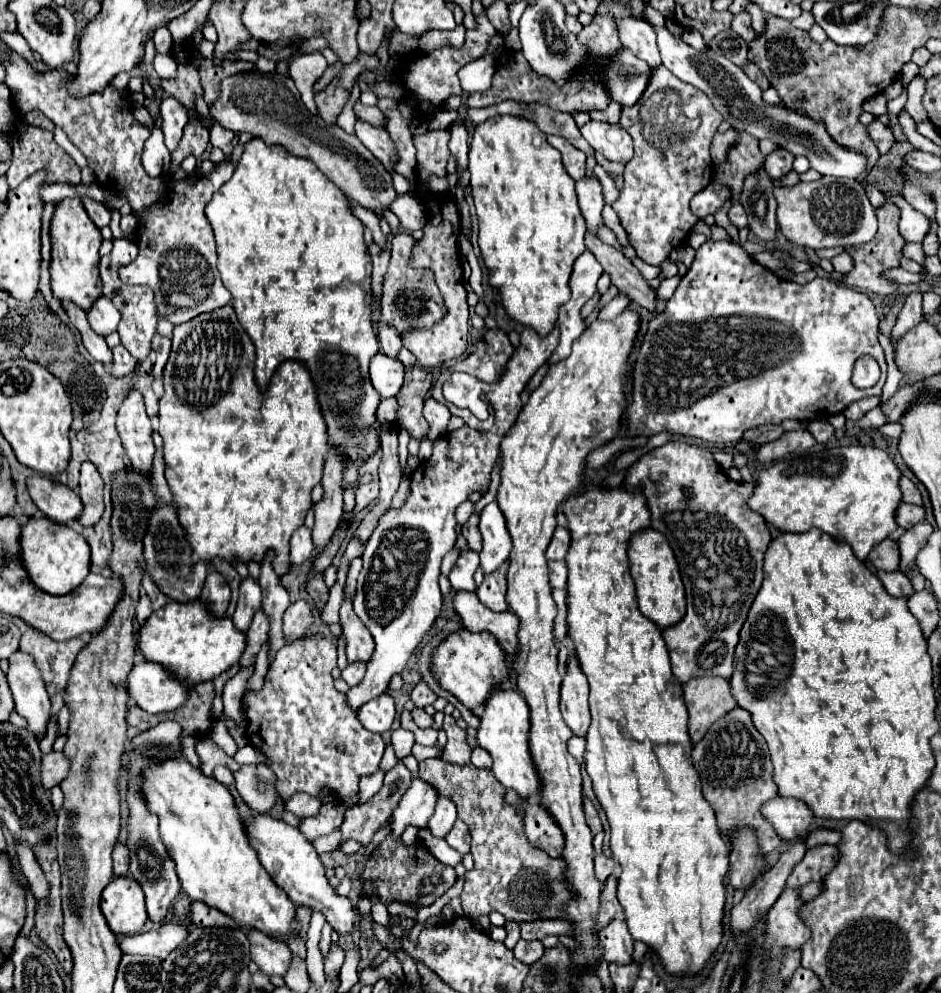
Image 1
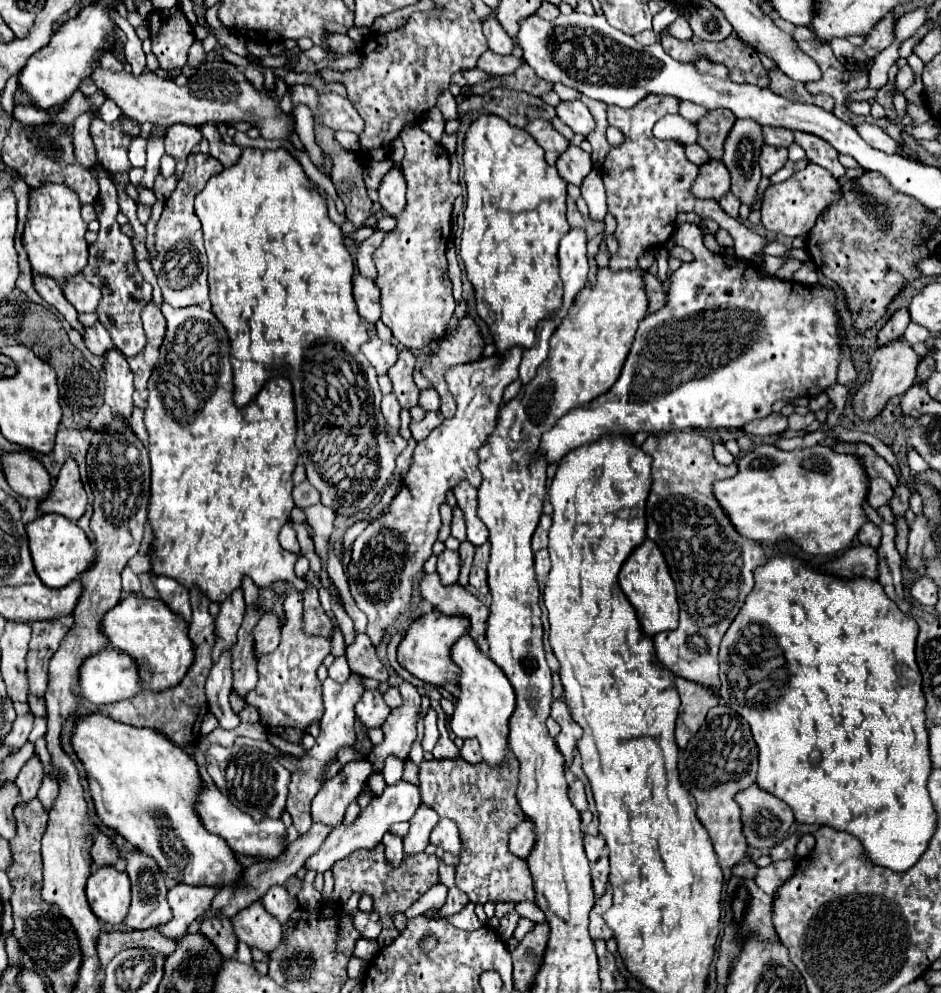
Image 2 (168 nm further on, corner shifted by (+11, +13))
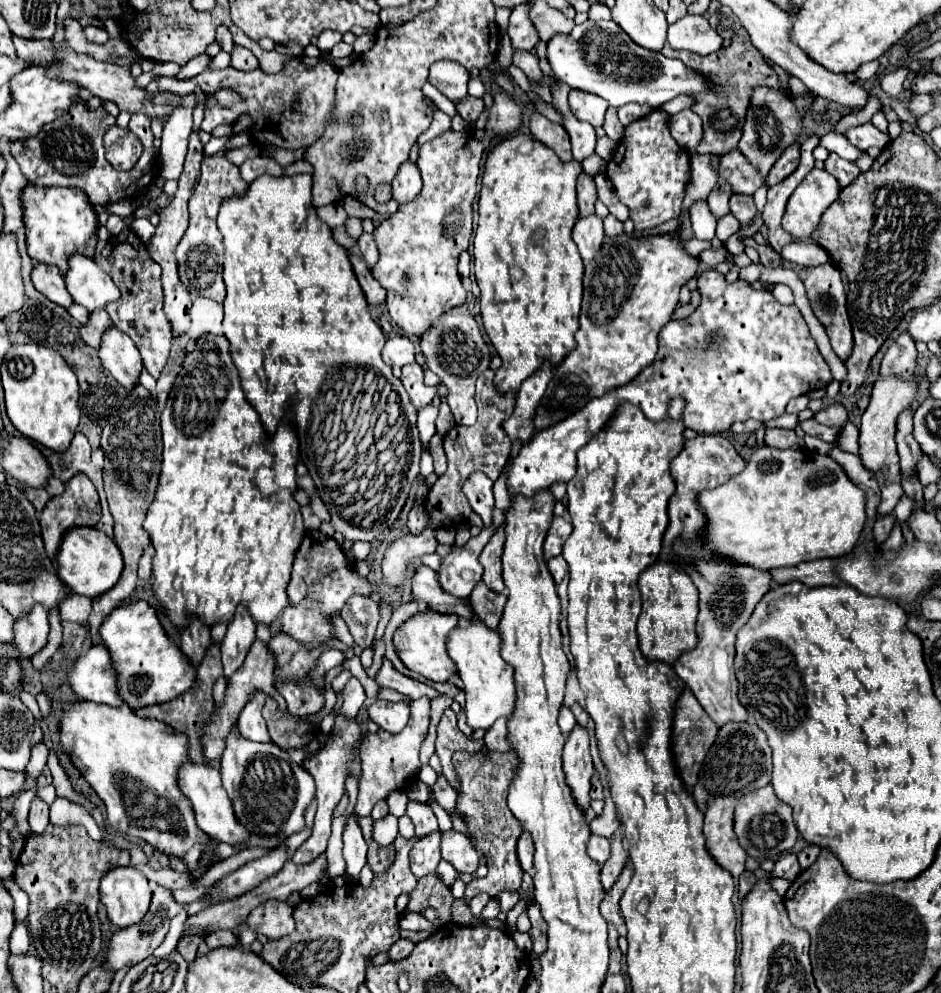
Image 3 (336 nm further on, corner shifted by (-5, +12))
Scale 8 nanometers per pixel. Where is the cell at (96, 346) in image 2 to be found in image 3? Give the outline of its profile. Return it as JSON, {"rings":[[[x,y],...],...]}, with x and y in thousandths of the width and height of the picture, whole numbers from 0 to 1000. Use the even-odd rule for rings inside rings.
{"rings":[[[102,311],[100,315],[96,315],[96,323],[85,331],[85,337],[87,337],[87,341],[89,341],[96,349],[104,351],[104,349],[106,349],[106,343],[108,343],[108,337],[111,337],[117,329],[119,329],[119,323],[117,323],[115,315],[113,315],[111,311]]]}

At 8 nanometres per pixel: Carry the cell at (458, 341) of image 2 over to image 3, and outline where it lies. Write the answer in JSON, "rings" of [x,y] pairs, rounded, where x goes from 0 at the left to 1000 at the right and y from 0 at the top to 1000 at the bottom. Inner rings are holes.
{"rings":[[[493,307],[472,315],[472,319],[468,319],[468,323],[463,323],[459,327],[459,331],[455,331],[455,335],[451,335],[448,353],[453,360],[455,372],[461,374],[468,380],[468,384],[478,392],[474,406],[480,412],[482,424],[487,428],[504,428],[506,426],[504,386],[506,386],[508,378],[514,372],[519,372],[519,368],[521,368],[521,351],[510,335],[510,329],[504,323],[502,315],[497,315],[497,311]]]}

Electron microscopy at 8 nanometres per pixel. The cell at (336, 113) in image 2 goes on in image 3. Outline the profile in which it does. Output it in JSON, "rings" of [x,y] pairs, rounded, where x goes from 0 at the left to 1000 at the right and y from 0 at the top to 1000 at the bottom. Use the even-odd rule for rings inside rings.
{"rings":[[[312,57],[308,63],[302,65],[298,74],[285,76],[278,69],[272,72],[255,72],[249,67],[240,67],[236,72],[217,72],[213,76],[200,81],[190,81],[186,78],[172,78],[169,92],[183,92],[187,96],[198,96],[205,92],[205,88],[215,88],[217,94],[221,94],[221,106],[215,122],[215,132],[225,132],[227,126],[236,124],[249,124],[255,114],[264,114],[270,120],[270,126],[266,128],[266,136],[272,142],[272,136],[276,142],[283,142],[287,146],[293,146],[298,150],[319,150],[325,146],[332,146],[344,136],[346,122],[353,120],[353,108],[357,102],[357,78],[359,69],[351,65],[344,59],[329,59],[329,57]],[[234,86],[247,86],[247,90],[255,90],[259,94],[259,106],[251,106],[251,110],[238,110],[236,106],[230,106],[225,102],[225,94],[234,90]],[[312,96],[319,100],[319,114],[312,112],[310,102]]]}

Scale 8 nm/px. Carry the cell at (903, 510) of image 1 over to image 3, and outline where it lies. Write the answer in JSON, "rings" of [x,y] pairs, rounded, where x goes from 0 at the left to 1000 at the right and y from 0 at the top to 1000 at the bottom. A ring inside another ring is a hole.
{"rings":[[[946,378],[946,380],[933,380],[933,384],[929,386],[927,392],[927,400],[925,400],[925,408],[920,412],[920,416],[916,418],[916,430],[914,430],[914,462],[918,466],[918,470],[922,470],[925,474],[929,474],[933,486],[935,486],[935,494],[937,494],[937,505],[933,509],[937,519],[944,519],[950,515],[952,507],[959,501],[959,478],[956,478],[956,468],[954,468],[954,456],[952,456],[952,424],[954,418],[965,412],[976,398],[976,384],[973,380],[963,382],[956,378]]]}

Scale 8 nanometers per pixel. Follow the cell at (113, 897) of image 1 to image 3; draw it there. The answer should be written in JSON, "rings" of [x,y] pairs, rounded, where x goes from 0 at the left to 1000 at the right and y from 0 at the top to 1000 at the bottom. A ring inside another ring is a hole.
{"rings":[[[121,873],[106,887],[106,907],[125,934],[147,930],[159,913],[159,903],[157,885],[142,873]]]}

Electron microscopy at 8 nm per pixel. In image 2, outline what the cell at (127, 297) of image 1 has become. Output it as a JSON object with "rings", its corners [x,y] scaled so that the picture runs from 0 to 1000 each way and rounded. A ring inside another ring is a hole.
{"rings":[[[104,169],[104,171],[106,171],[104,181],[106,181],[106,205],[108,205],[108,216],[104,218],[106,234],[104,234],[104,242],[100,246],[96,246],[96,260],[89,270],[89,278],[94,284],[98,284],[100,288],[104,288],[108,292],[108,302],[102,310],[104,322],[117,334],[121,348],[134,361],[140,361],[147,354],[151,354],[155,348],[149,314],[162,300],[162,288],[157,284],[153,284],[151,276],[147,274],[145,264],[142,264],[140,242],[134,236],[130,236],[128,226],[123,224],[123,216],[125,216],[123,187],[119,185],[117,177],[108,169]]]}

